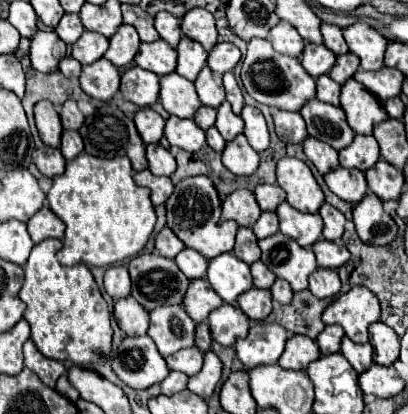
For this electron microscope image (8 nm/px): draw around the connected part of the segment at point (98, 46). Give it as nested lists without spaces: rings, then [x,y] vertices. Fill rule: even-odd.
[[[84,32],[82,38],[74,44],[72,48],[72,56],[82,64],[94,64],[96,60],[100,60],[104,56],[104,52],[108,50],[108,38],[96,32]]]

